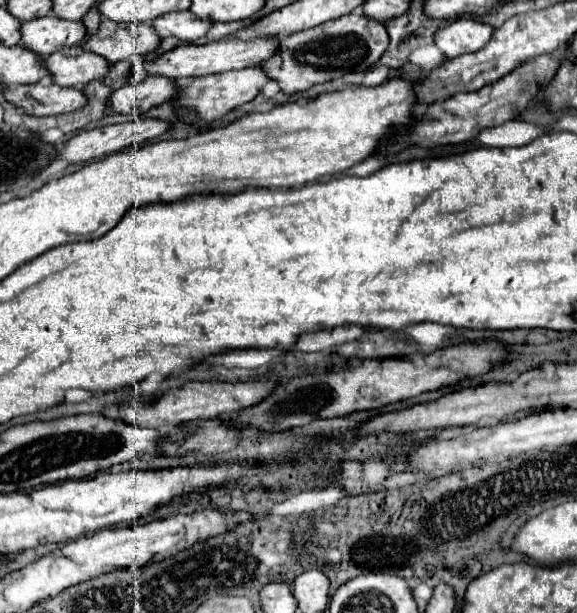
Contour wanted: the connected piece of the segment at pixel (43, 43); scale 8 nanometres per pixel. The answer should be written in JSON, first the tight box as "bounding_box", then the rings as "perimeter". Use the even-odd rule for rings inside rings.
{"bounding_box":[20,16,86,54],"perimeter":[[[54,16],[36,18],[22,22],[20,26],[20,44],[34,54],[52,54],[70,46],[76,46],[84,40],[86,28],[82,22],[62,22]]]}

